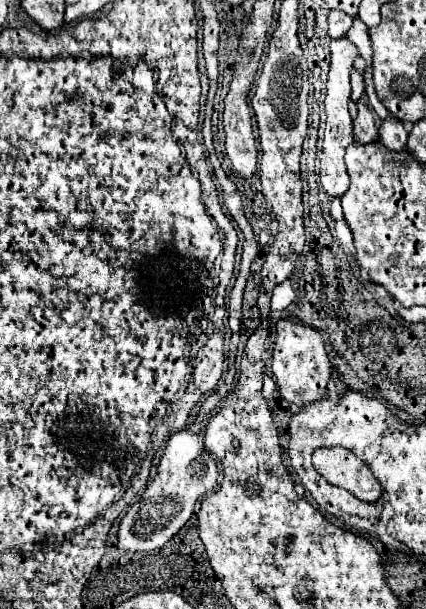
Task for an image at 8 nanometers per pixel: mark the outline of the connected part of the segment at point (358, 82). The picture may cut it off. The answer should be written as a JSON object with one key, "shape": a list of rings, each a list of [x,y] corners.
{"shape":[[[352,70],[350,80],[352,80],[352,100],[354,100],[354,102],[358,102],[358,100],[360,100],[360,96],[364,93],[364,76],[362,76],[360,72]]]}

